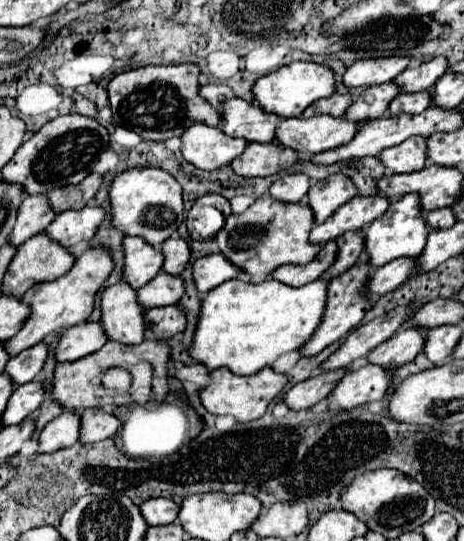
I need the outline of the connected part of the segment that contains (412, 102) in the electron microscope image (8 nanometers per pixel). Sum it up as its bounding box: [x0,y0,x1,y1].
[388,91,432,115]

